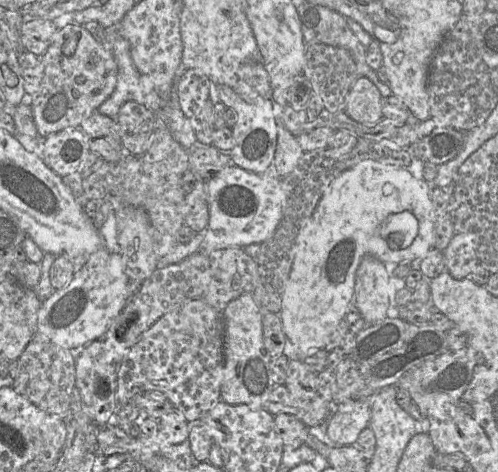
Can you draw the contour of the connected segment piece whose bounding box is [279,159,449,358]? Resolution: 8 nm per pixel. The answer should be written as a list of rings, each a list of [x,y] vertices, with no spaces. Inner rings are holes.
[[[371,159],[360,161],[331,181],[297,236],[292,267],[282,295],[279,316],[286,340],[295,348],[298,358],[324,349],[330,341],[353,303],[356,271],[361,260],[370,255],[383,263],[398,264],[424,257],[434,247],[436,223],[446,215],[448,203],[448,189],[435,186],[431,189],[430,198],[427,182],[414,178],[407,168]],[[386,184],[396,189],[390,195],[383,193]]]

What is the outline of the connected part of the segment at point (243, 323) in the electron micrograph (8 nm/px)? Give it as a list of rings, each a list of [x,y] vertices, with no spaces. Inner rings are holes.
[[[252,293],[242,294],[230,301],[222,312],[225,327],[221,400],[227,404],[264,407],[270,392],[276,386],[273,381],[273,357],[264,343],[263,313]]]

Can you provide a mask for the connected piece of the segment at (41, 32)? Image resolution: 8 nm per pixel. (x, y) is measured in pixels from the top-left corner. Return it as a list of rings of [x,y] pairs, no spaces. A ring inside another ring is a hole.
[[[34,18],[23,23],[22,35],[26,51],[42,56],[57,32],[53,20]]]

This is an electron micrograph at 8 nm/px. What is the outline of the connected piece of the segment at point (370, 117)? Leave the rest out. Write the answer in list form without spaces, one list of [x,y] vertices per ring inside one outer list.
[[[359,76],[347,96],[346,114],[356,122],[375,124],[383,118],[382,96],[365,76]]]

